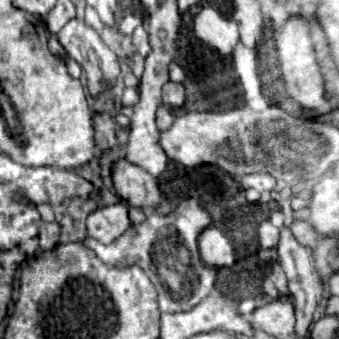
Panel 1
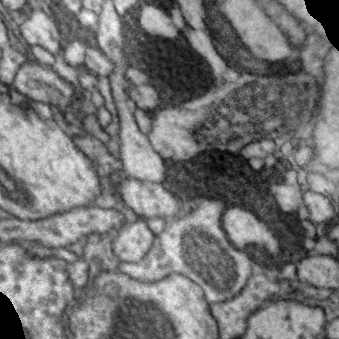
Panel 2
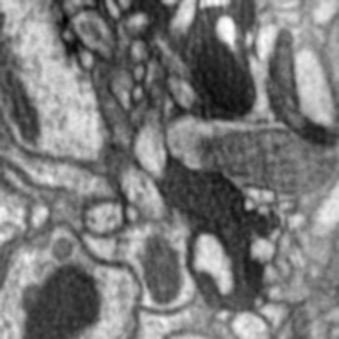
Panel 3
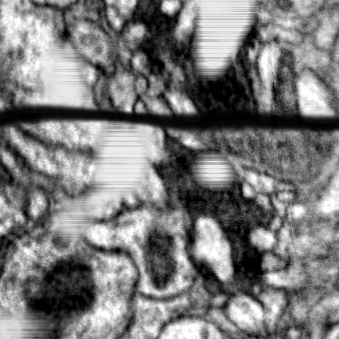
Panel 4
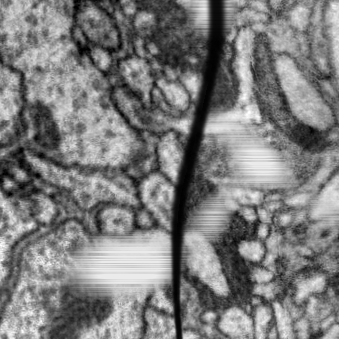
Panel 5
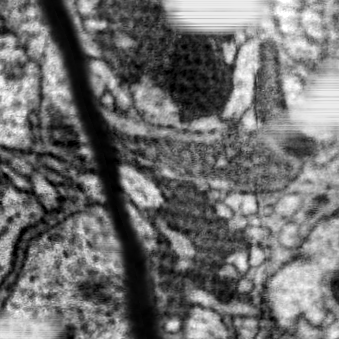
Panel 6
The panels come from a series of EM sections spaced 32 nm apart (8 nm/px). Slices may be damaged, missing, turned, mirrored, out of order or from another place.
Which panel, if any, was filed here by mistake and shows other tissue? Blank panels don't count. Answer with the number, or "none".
none

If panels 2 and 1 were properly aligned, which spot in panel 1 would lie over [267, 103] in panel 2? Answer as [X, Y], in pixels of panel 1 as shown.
[285, 143]

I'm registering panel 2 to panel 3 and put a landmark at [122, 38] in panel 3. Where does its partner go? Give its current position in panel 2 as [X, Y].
[66, 76]

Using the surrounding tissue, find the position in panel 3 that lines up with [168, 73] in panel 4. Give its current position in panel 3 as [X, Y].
[166, 60]

